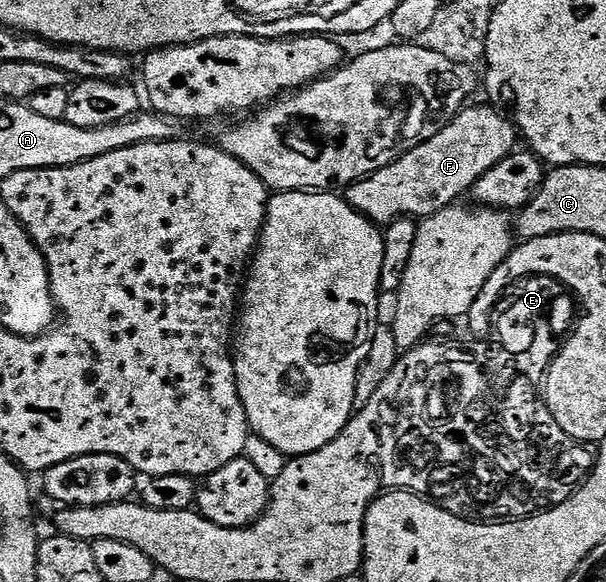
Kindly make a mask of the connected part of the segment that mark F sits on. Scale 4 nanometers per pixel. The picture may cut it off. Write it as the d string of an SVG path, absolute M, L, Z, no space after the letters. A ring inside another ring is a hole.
M494 105L462 109L449 125L441 128L437 136L419 142L408 154L402 154L393 164L381 168L375 174L361 179L346 191L345 197L354 210L371 219L376 224L390 224L410 216L422 220L441 212L442 209L458 203L462 194L466 195L475 184L475 179L485 176L501 160L505 160L516 149L517 127L506 113L498 114Z

